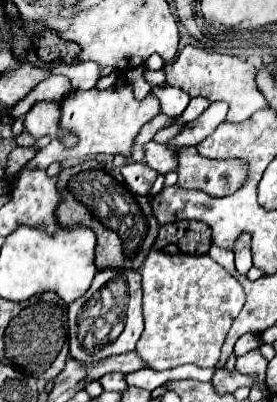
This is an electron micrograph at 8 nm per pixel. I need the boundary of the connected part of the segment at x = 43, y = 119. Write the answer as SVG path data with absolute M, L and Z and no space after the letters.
M35 102L33 108L25 114L25 130L33 136L33 138L41 138L45 134L49 134L51 138L55 136L63 136L65 144L71 146L75 144L75 136L65 134L63 130L59 130L59 118L61 118L61 106L59 102Z

